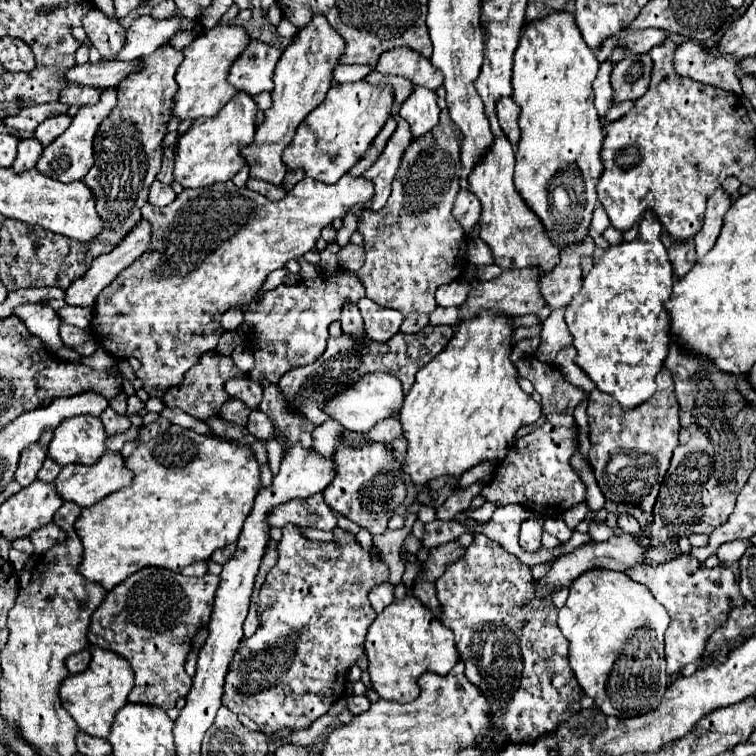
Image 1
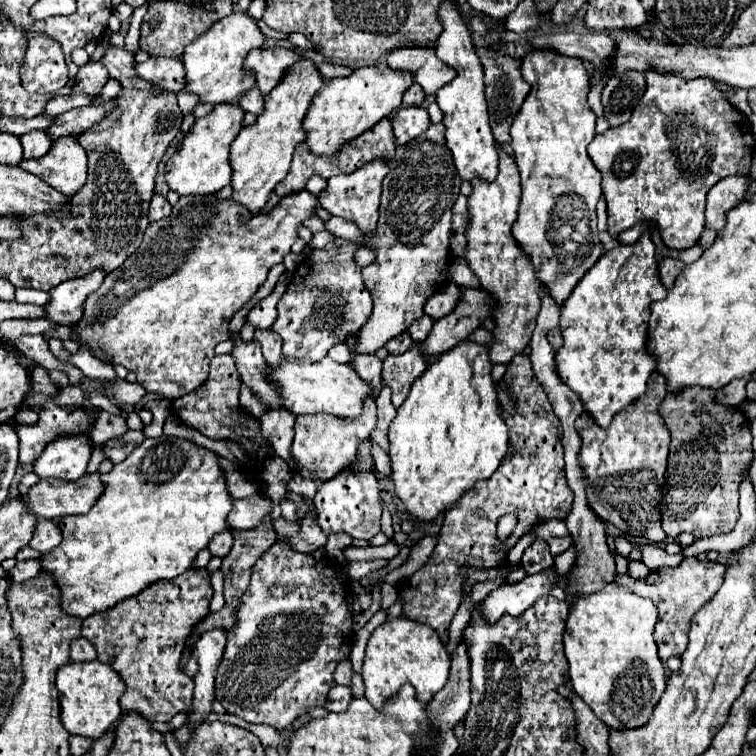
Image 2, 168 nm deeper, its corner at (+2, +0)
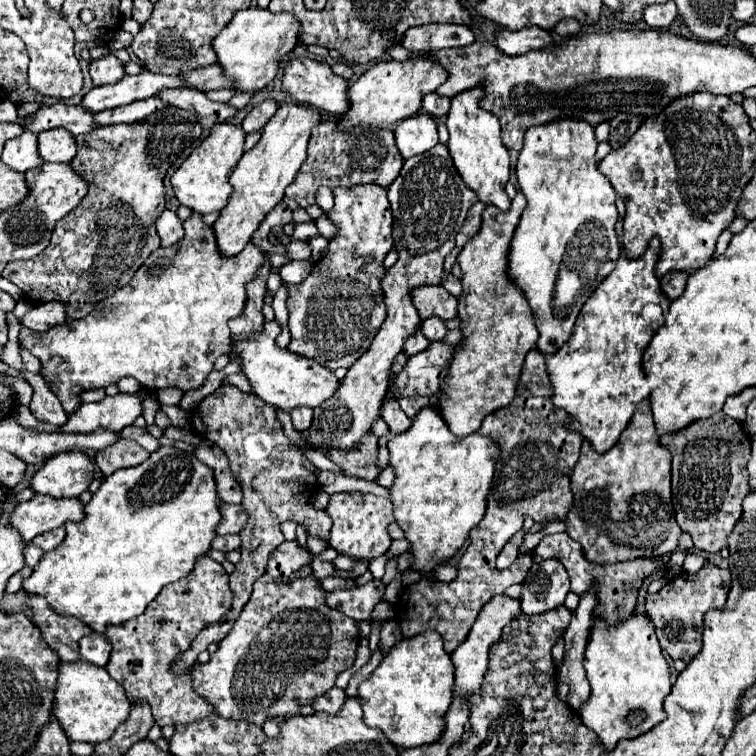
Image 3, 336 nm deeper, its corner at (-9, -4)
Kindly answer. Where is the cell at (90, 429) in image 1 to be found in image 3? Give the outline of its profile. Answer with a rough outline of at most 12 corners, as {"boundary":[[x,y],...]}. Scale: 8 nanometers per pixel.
{"boundary":[[83,452],[49,458],[31,478],[35,494],[77,498],[93,482]]}

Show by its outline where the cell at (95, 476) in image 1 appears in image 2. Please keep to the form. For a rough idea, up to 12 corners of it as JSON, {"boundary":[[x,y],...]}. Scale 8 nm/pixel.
{"boundary":[[102,474],[40,480],[26,500],[40,518],[86,514],[102,496]]}

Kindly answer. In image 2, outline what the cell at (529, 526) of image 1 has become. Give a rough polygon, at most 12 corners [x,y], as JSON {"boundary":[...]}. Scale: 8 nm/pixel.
{"boundary":[[534,540],[524,550],[522,568],[534,574],[554,566],[548,544]]}

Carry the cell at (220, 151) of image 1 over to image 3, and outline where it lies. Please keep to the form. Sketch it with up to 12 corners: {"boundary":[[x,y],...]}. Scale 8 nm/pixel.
{"boundary":[[215,124],[171,176],[177,200],[221,212],[245,132]]}

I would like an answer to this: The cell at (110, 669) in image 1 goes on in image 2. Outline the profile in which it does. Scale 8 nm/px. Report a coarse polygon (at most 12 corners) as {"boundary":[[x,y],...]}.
{"boundary":[[100,660],[58,668],[62,722],[98,740],[124,682]]}

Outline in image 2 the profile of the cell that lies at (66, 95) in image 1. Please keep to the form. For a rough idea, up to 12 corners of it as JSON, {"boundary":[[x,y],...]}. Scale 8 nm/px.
{"boundary":[[88,62],[76,74],[72,92],[100,94],[108,70]]}

